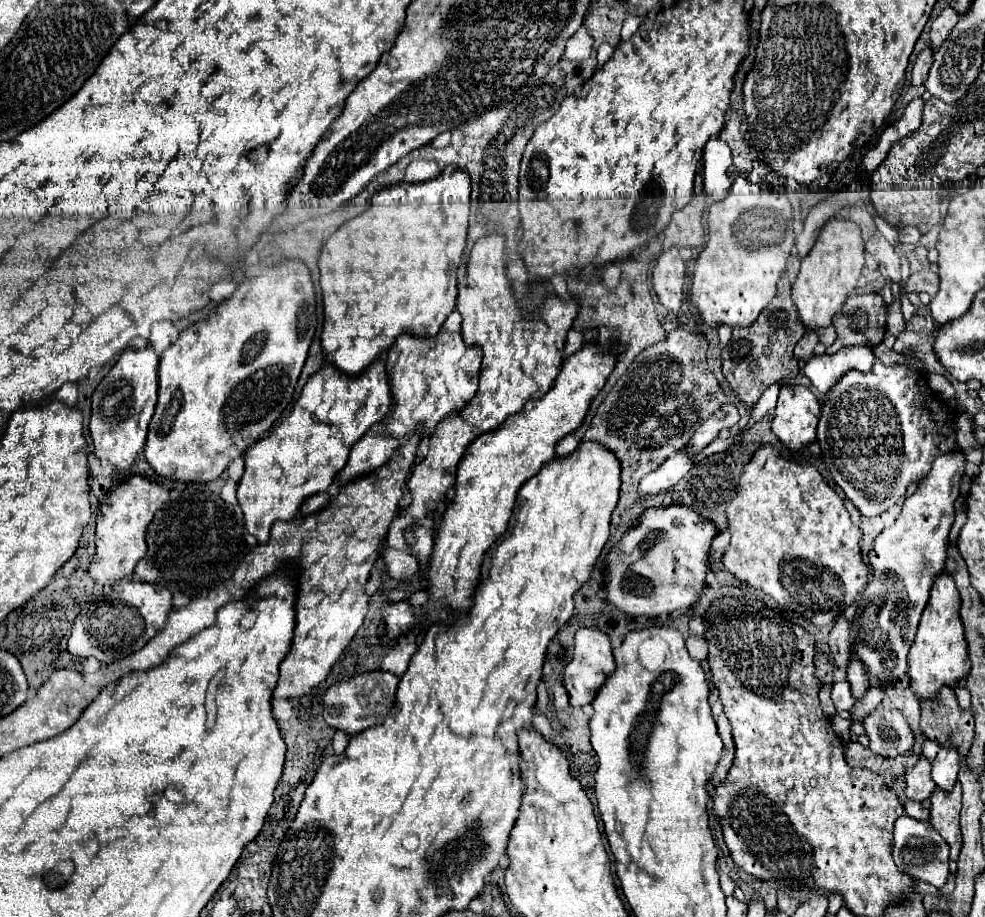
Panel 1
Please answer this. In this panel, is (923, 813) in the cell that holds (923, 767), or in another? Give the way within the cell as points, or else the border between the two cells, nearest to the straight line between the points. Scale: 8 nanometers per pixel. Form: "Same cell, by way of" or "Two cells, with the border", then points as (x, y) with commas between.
Two cells, with the border (904, 800), (911, 800), (913, 803), (924, 803), (927, 799), (930, 799)

